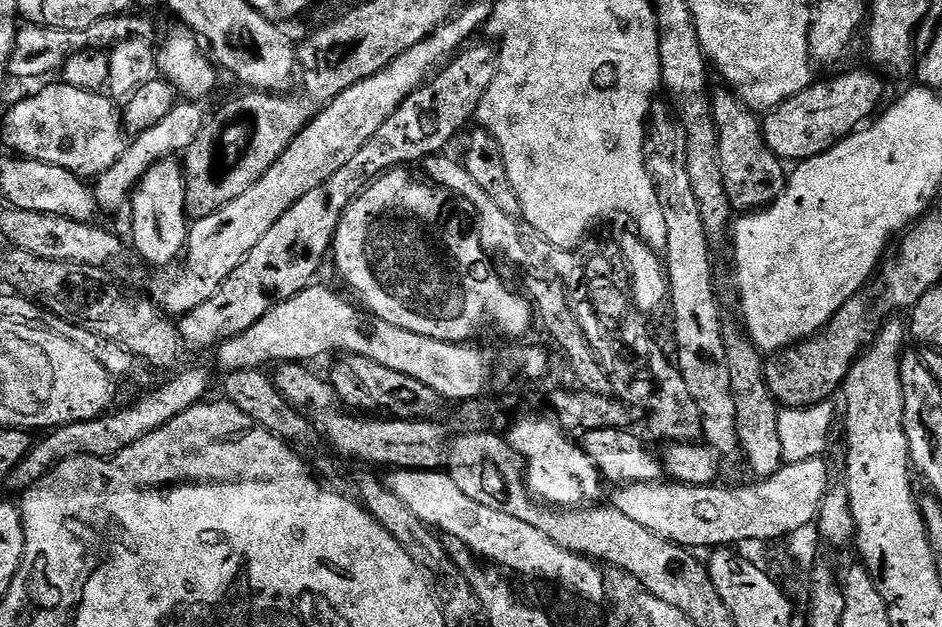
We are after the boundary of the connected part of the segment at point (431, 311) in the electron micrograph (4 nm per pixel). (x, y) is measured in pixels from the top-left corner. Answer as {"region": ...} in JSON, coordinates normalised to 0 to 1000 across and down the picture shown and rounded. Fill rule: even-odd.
{"region":[[[428,266],[417,268],[416,273],[409,274],[408,279],[395,289],[381,313],[377,313],[372,322],[372,329],[363,341],[363,354],[359,354],[357,378],[352,383],[350,408],[354,416],[357,413],[358,431],[361,432],[362,443],[369,451],[370,463],[368,461],[368,464],[395,502],[406,507],[406,514],[414,514],[414,520],[427,520],[427,526],[435,526],[439,533],[448,533],[452,539],[465,539],[469,545],[490,549],[504,544],[504,536],[517,517],[522,523],[528,523],[535,536],[558,534],[565,523],[565,510],[567,517],[567,493],[564,480],[553,467],[551,472],[550,467],[542,466],[535,455],[534,443],[518,423],[520,408],[510,391],[508,373],[503,356],[505,341],[501,325],[495,316],[484,313],[469,298],[460,297],[454,290],[445,293],[433,274],[436,273],[430,271]]]}

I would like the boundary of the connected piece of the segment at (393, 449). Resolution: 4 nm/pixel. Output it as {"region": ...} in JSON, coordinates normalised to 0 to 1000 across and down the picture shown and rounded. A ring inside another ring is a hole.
{"region":[[[301,577],[291,593],[293,619],[309,644],[316,652],[331,678],[337,691],[341,689],[359,719],[365,727],[372,727],[376,734],[383,734],[383,742],[399,743],[395,740],[409,740],[409,748],[434,746],[435,750],[452,750],[458,753],[466,748],[472,738],[478,721],[478,695],[476,683],[467,676],[466,668],[461,670],[423,670],[419,667],[407,667],[408,670],[391,670],[390,662],[375,660],[366,651],[365,643],[359,635],[359,628],[352,619],[347,604],[344,606],[335,593],[330,593],[330,585],[318,577]]]}

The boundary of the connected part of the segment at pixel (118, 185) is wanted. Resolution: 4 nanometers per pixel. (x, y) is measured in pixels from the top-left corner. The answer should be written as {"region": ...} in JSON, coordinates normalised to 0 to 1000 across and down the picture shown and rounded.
{"region":[[[189,163],[183,171],[180,182],[176,182],[176,188],[168,195],[168,201],[159,201],[159,207],[143,219],[130,246],[130,252],[125,252],[125,258],[121,258],[121,265],[117,265],[113,278],[101,282],[100,305],[103,327],[107,333],[116,332],[119,338],[125,337],[131,325],[133,330],[149,285],[159,271],[159,265],[163,265],[170,255],[179,254],[184,246],[195,244],[218,201],[219,183],[217,185],[212,172],[215,171],[208,163]]]}

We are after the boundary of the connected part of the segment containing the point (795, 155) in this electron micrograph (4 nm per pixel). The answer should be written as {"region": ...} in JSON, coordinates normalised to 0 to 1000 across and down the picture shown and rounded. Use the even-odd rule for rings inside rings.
{"region":[[[909,108],[884,129],[863,131],[856,144],[821,172],[809,191],[813,233],[829,257],[848,258],[870,249],[877,238],[883,236],[889,222],[896,222],[910,209],[930,182],[928,179],[938,150],[934,118],[921,108]]]}

